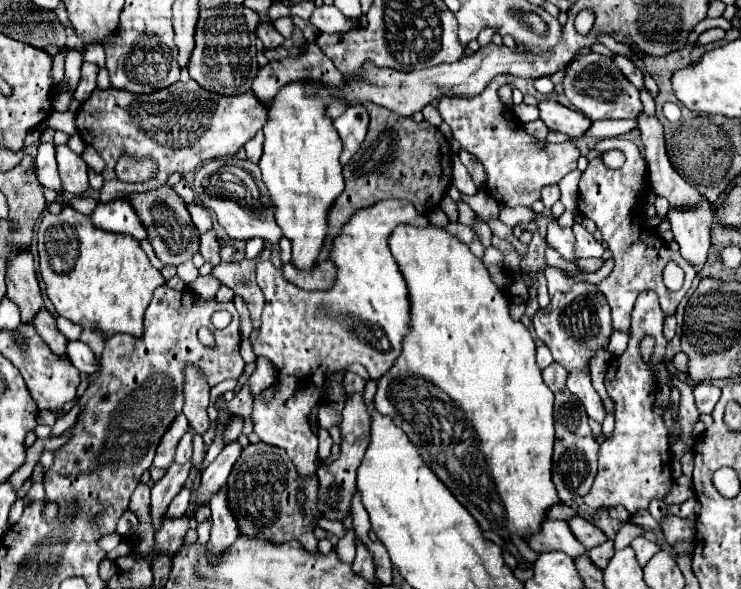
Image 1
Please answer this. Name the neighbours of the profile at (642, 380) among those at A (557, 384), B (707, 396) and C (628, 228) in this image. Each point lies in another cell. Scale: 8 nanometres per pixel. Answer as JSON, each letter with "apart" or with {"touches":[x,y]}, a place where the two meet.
{"A":{"touches":[596,473]},"B":"apart","C":{"touches":[634,303]}}

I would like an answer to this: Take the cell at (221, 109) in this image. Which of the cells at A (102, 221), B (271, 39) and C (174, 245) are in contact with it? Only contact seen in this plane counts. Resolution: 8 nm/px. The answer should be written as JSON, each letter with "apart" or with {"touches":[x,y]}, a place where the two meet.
{"A":{"touches":[112,201]},"B":"apart","C":{"touches":[144,191]}}

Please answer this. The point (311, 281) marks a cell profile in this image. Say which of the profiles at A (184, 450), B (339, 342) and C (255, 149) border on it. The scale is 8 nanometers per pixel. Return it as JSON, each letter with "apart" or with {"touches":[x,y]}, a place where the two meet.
{"A":"apart","B":{"touches":[312,290]},"C":"apart"}

